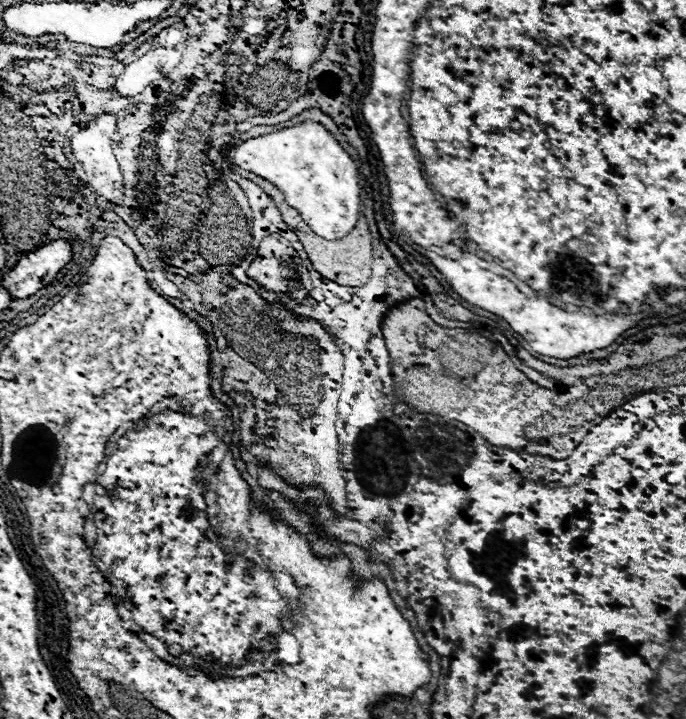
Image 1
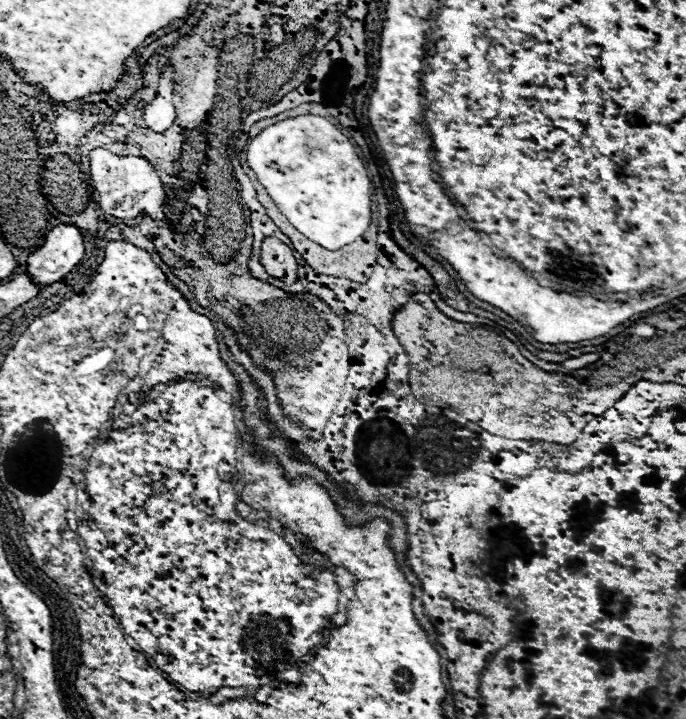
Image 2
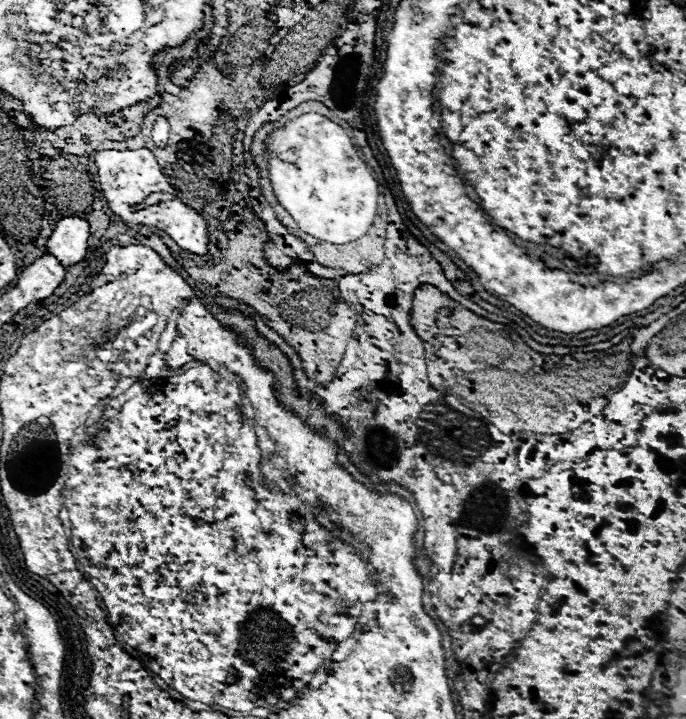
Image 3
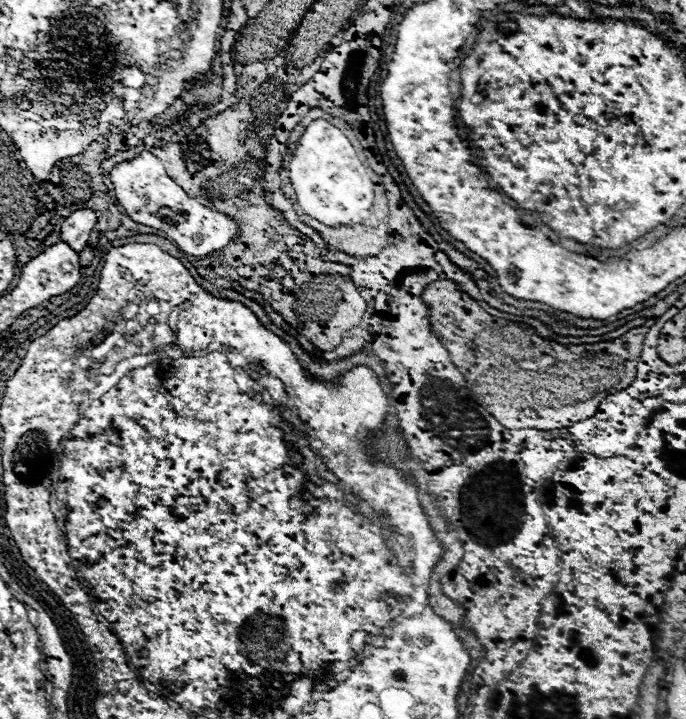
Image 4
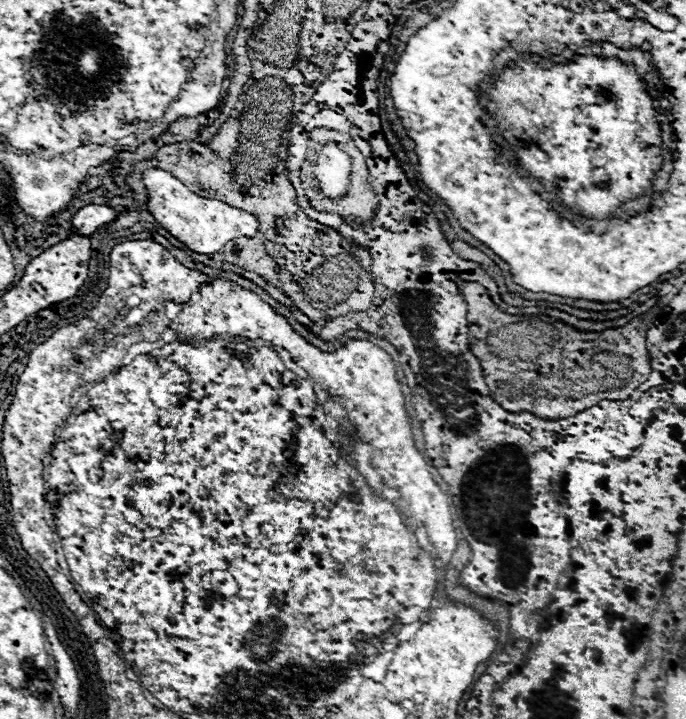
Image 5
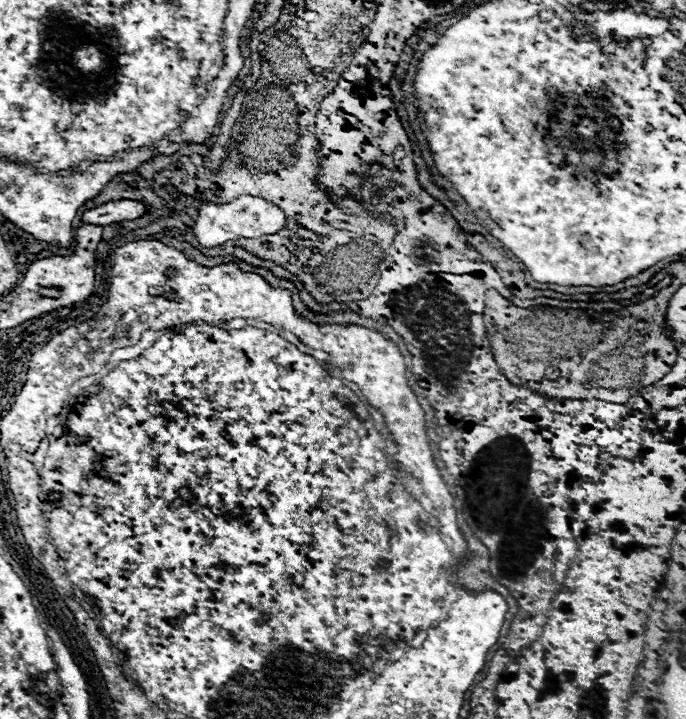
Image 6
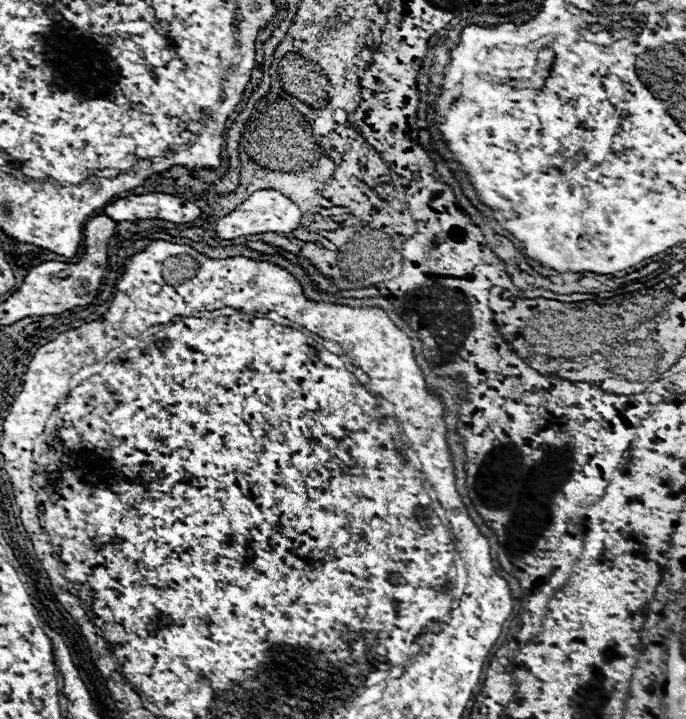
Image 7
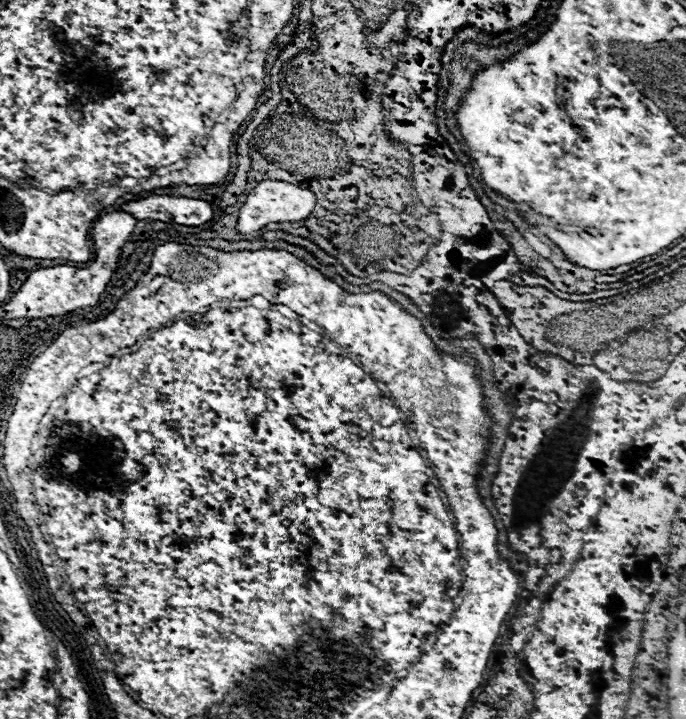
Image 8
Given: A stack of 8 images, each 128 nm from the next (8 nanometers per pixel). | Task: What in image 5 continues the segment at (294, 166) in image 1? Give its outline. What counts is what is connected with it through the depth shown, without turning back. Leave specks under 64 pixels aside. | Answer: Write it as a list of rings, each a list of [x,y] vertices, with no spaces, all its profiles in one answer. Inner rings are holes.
[[[324,146],[316,156],[314,176],[324,194],[340,196],[350,180],[350,158],[336,146]]]

